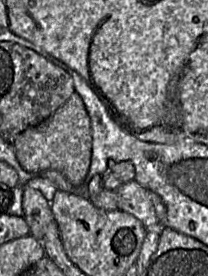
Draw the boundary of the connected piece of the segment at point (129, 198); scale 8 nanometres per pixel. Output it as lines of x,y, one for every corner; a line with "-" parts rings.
134,180
123,184
115,191
118,198
118,209
133,215
146,228
163,226
156,215
149,192
152,191
142,187

